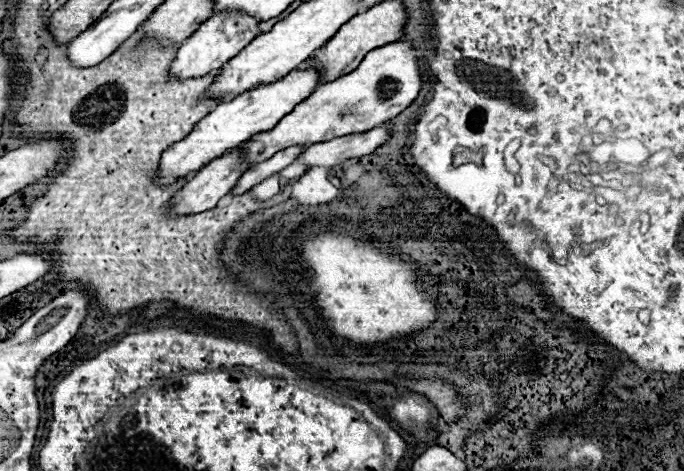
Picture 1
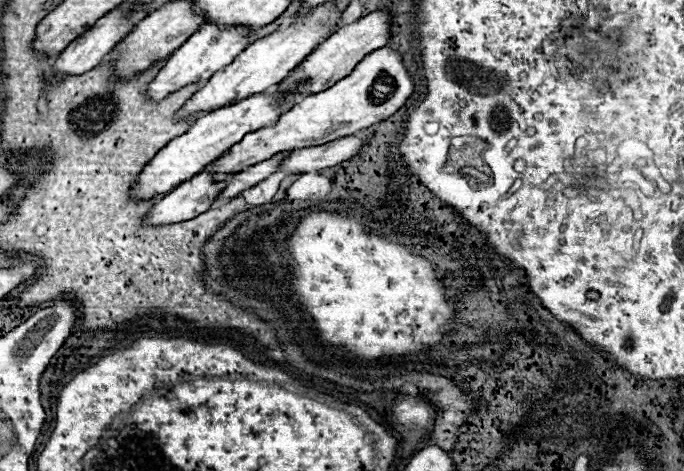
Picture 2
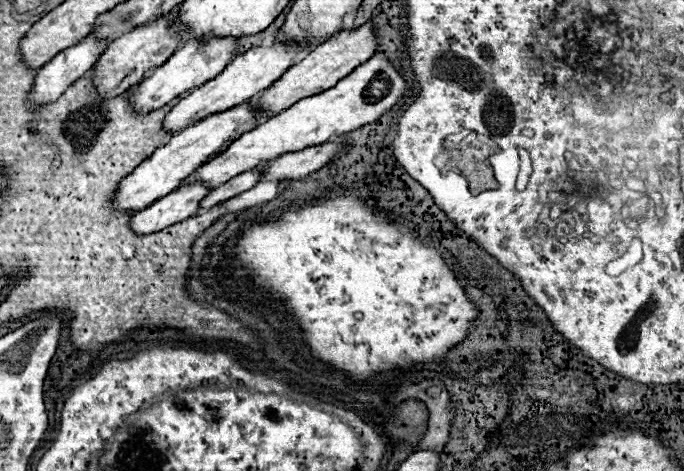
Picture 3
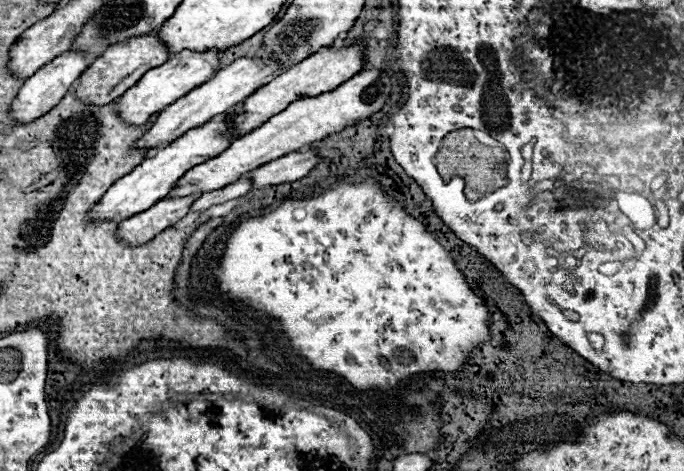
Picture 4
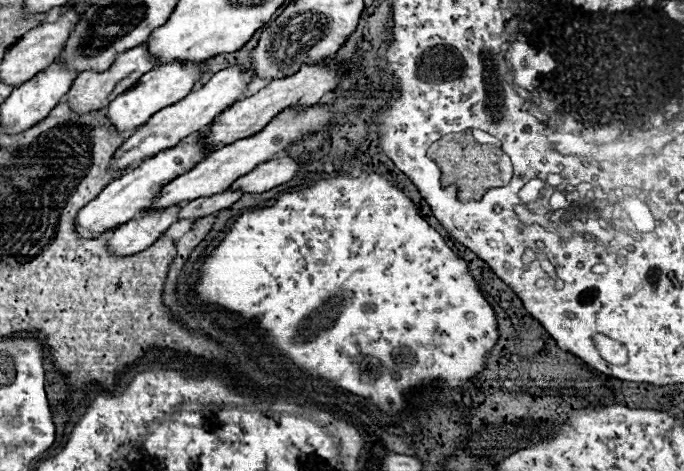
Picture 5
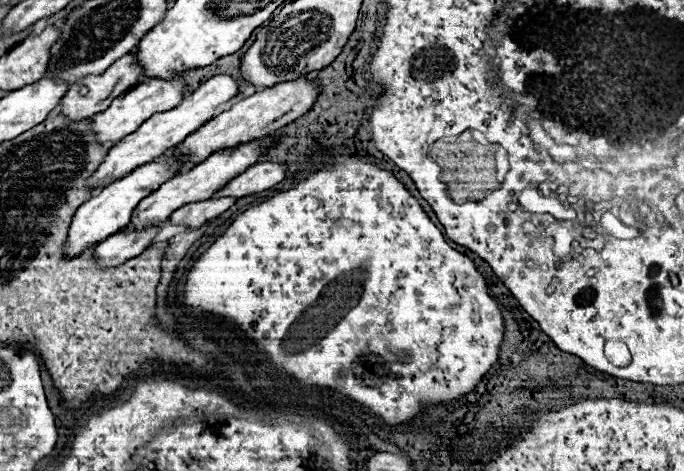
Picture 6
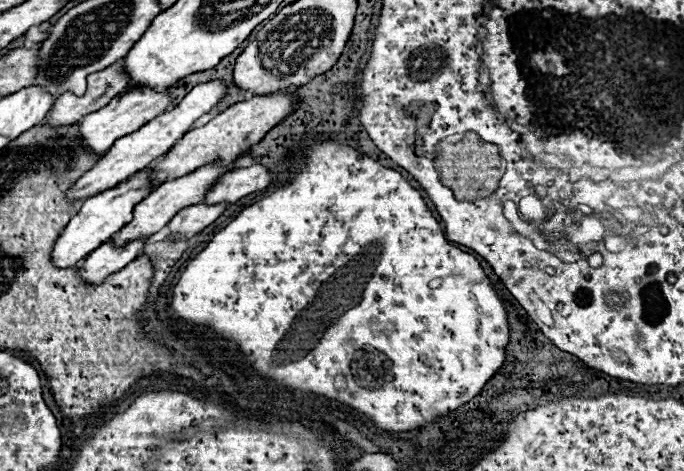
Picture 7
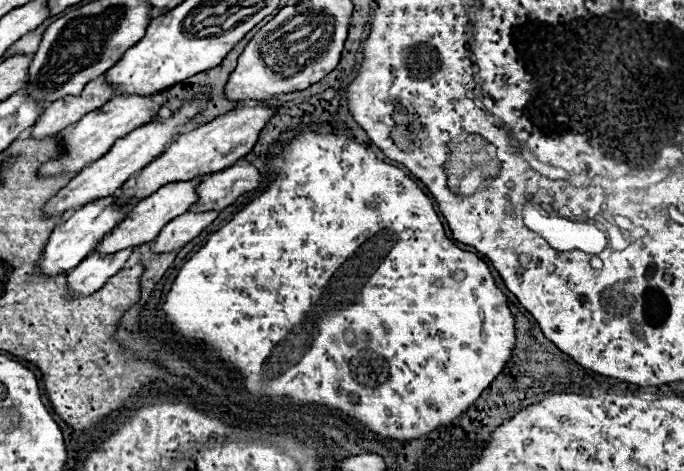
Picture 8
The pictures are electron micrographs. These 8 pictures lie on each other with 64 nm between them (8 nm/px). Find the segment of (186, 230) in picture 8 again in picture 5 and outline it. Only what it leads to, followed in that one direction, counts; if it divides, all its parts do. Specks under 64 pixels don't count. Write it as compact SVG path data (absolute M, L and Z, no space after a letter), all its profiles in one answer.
M224 190L220 194L212 194L212 196L202 196L196 200L190 200L182 210L180 210L180 218L204 218L214 214L216 210L228 208L232 206L236 200L240 200L244 192L242 190Z

